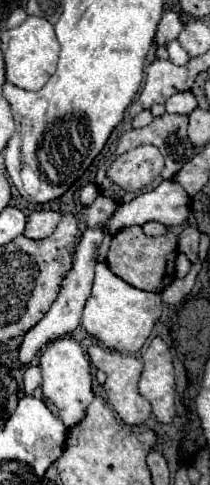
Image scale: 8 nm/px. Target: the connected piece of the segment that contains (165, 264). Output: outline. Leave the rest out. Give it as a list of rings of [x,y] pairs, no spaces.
[[[140,226],[124,228],[112,236],[110,244],[110,270],[138,290],[162,292],[174,280],[174,260],[178,254],[178,238],[170,230],[158,238],[150,238]]]

